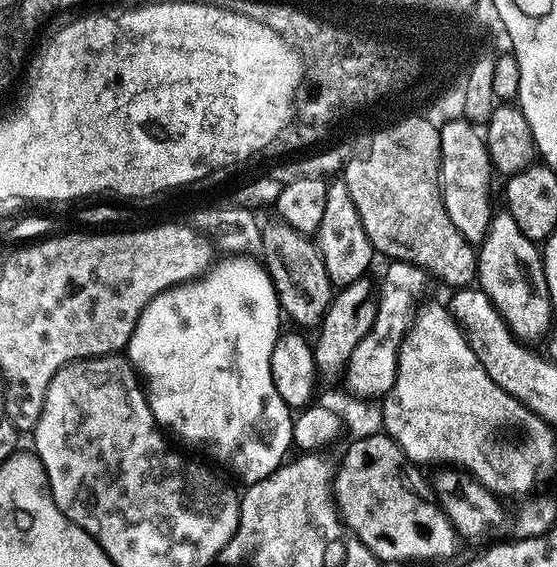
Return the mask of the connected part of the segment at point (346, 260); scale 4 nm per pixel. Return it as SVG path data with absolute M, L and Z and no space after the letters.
M341 178L332 179L327 185L325 215L321 217L317 233L317 247L335 286L351 284L366 277L370 273L371 259L376 259L377 253L371 247L369 234L365 234L365 226L361 226L361 214L357 214L357 206L353 206L353 198L349 198L349 186L345 186Z

